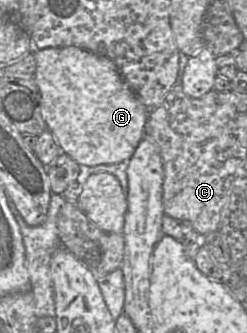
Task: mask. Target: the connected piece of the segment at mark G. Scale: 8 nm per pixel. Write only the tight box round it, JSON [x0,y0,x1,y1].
[33,46,149,166]

